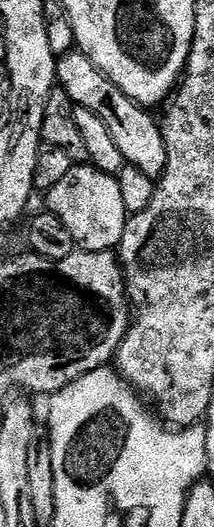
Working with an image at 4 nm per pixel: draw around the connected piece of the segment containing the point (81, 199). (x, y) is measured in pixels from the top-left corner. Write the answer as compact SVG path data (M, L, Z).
M76 164L59 184L46 191L46 198L47 209L66 224L79 249L102 252L119 247L130 215L126 212L126 200L116 175L102 172L91 164Z

